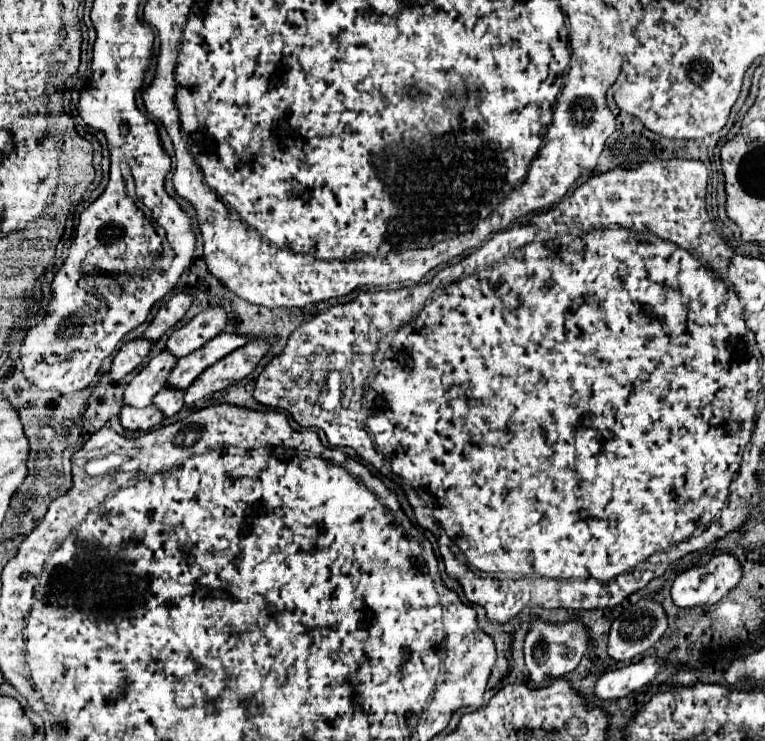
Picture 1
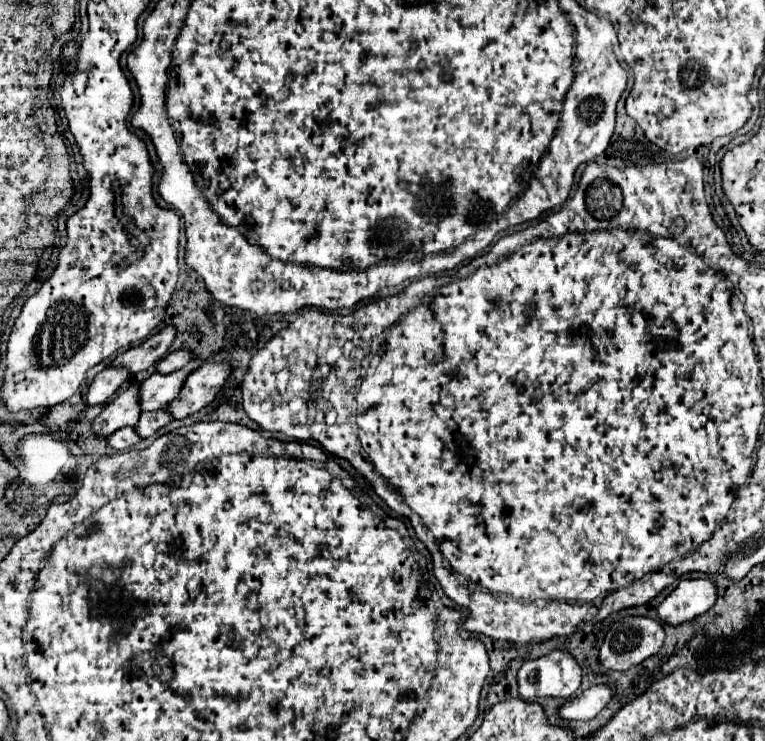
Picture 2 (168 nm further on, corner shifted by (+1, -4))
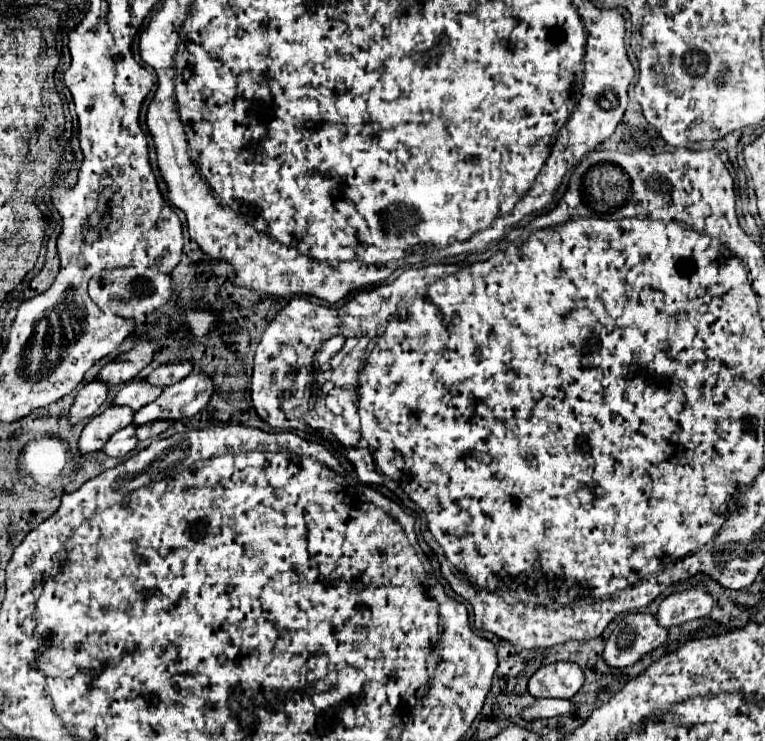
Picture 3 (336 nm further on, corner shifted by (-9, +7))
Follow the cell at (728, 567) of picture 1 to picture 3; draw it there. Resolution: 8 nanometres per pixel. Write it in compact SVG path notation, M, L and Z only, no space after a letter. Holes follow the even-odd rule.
M698 582L696 586L690 586L686 590L680 592L672 592L670 596L666 596L658 608L658 622L664 628L670 626L678 626L702 616L708 616L712 610L712 596L708 592L708 588Z

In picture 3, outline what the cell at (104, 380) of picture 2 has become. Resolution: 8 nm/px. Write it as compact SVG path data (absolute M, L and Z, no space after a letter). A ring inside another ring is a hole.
M92 380L92 382L86 382L86 386L80 388L72 408L70 408L70 422L76 424L80 422L82 418L88 418L88 416L94 416L96 410L104 404L106 396L108 396L108 384L102 382L102 380Z

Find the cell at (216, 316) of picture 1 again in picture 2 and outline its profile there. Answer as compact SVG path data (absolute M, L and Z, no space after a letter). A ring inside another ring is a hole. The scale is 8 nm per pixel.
M178 349L174 353L168 353L168 357L164 357L156 363L156 373L160 373L160 375L174 373L174 371L182 369L188 361L190 361L190 351L188 349Z

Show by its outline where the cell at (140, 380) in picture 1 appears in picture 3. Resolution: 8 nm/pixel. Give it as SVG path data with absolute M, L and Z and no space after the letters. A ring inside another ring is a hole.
M130 406L106 408L102 414L94 416L82 430L80 442L78 442L80 452L86 454L86 452L100 450L114 432L132 424L132 420L134 420L134 410L130 410Z

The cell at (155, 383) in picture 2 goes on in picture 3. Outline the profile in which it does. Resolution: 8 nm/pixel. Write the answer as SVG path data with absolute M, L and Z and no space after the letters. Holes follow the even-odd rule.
M146 378L142 380L130 380L120 392L118 396L114 398L114 404L122 406L130 406L134 412L138 412L142 406L154 402L158 396L162 394L162 388L160 386L152 386Z

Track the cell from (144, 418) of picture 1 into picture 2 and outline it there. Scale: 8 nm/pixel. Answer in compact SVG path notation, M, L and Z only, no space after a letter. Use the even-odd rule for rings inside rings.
M124 427L120 429L120 433L112 433L108 437L108 445L116 451L126 451L126 449L132 449L134 445L138 445L142 439L136 435L134 427Z

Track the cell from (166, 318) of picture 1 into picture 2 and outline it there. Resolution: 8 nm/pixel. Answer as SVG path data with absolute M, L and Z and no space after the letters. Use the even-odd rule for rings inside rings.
M164 327L162 331L158 331L156 335L148 337L144 343L130 347L126 353L120 353L112 365L114 367L126 367L130 377L152 367L156 361L162 359L162 355L168 353L170 343L174 341L174 327Z

